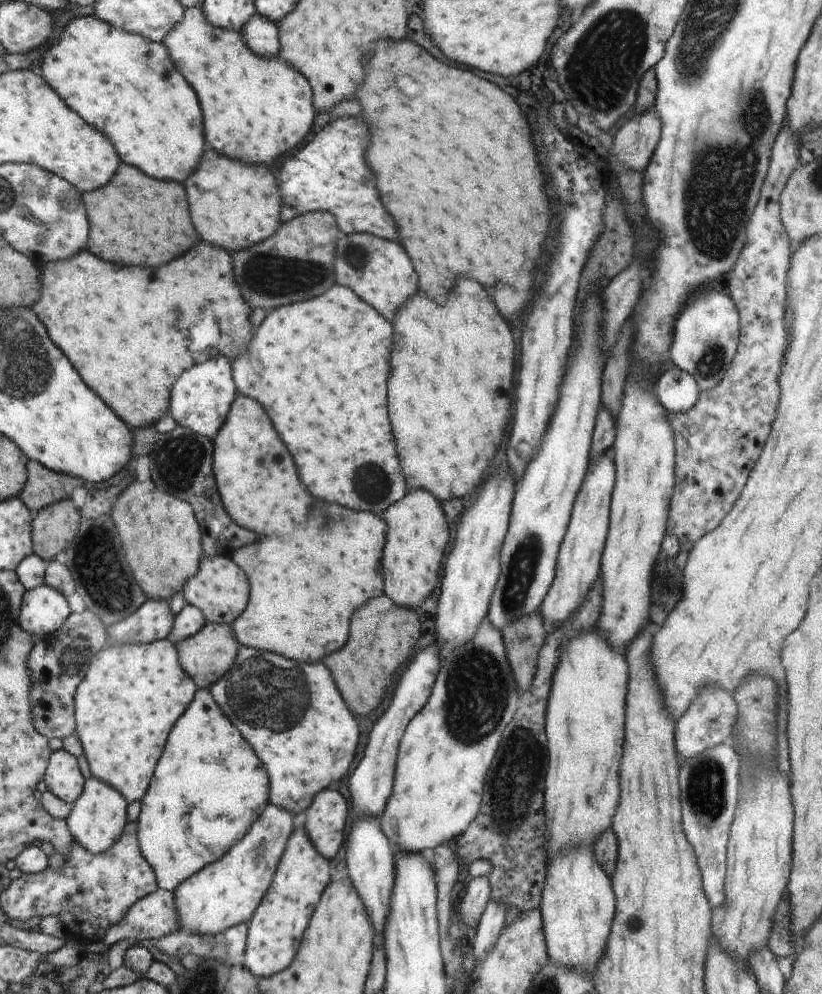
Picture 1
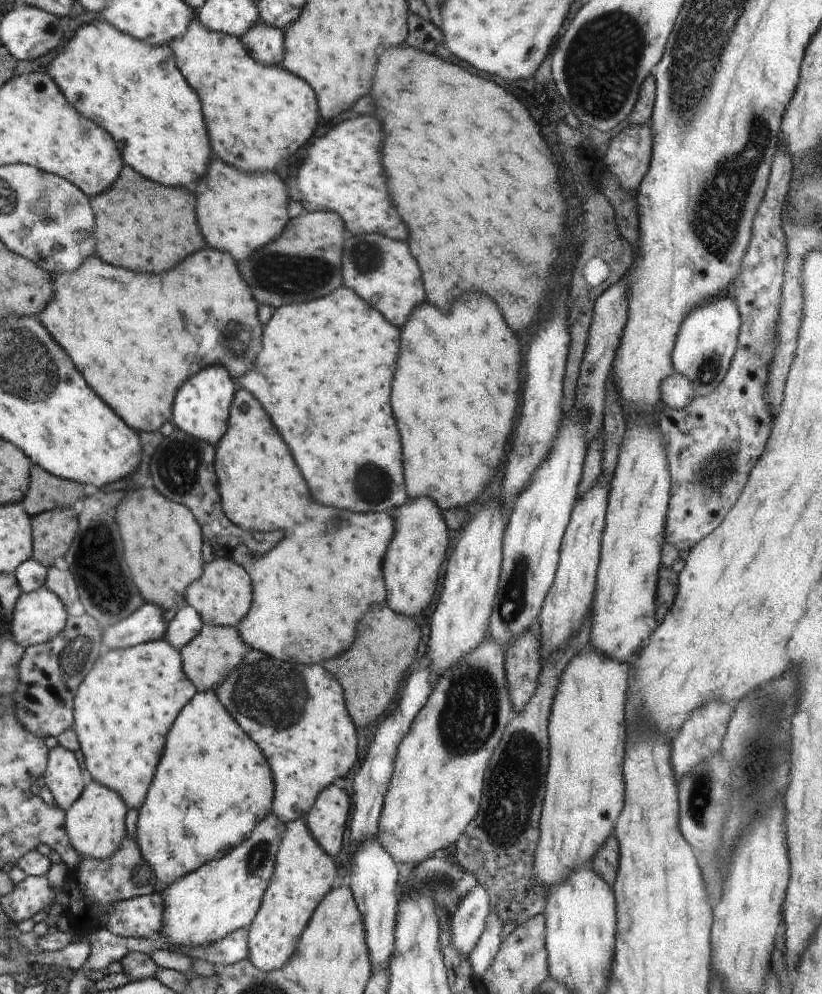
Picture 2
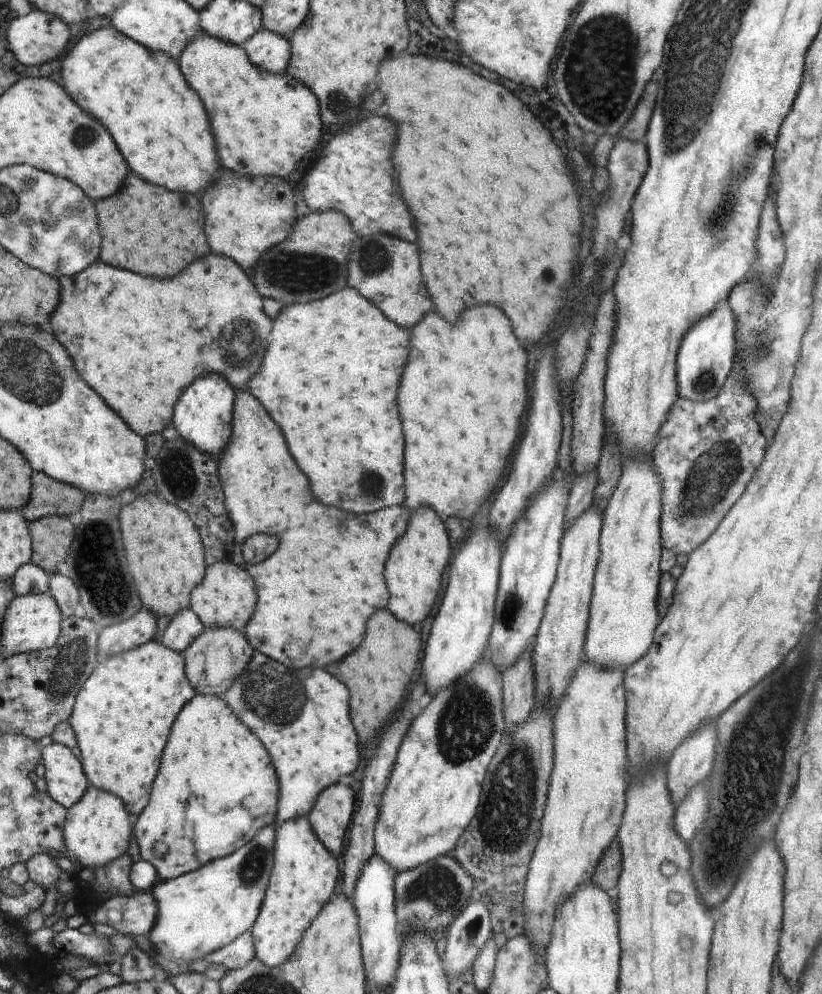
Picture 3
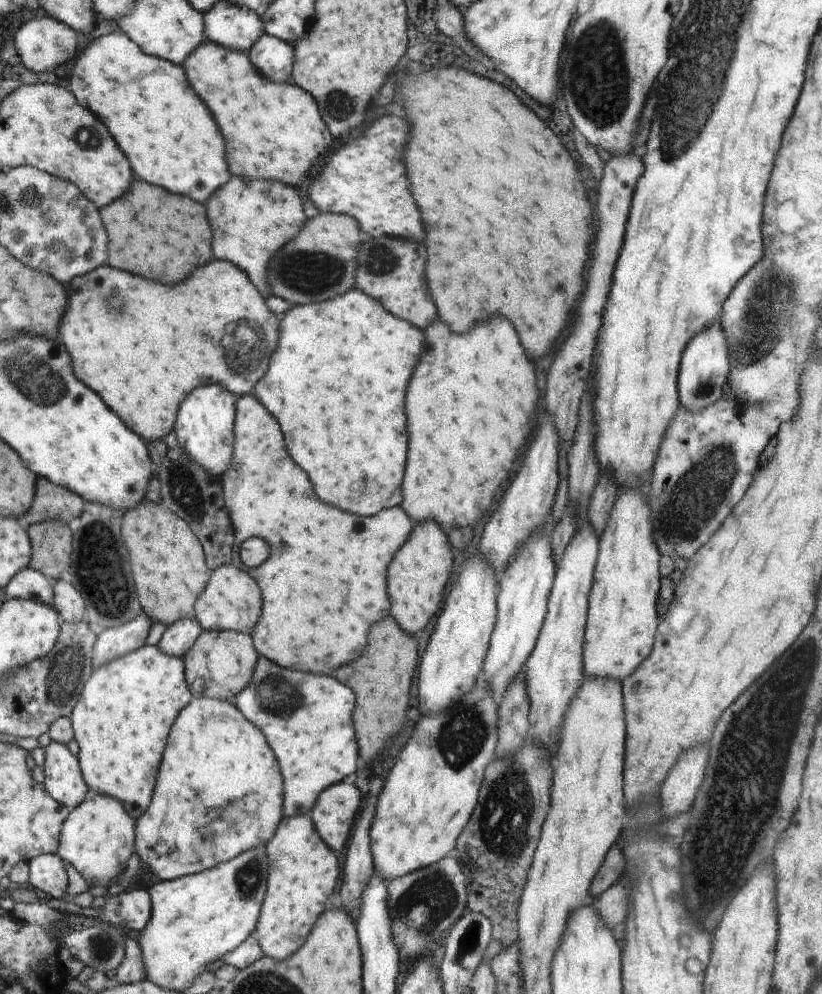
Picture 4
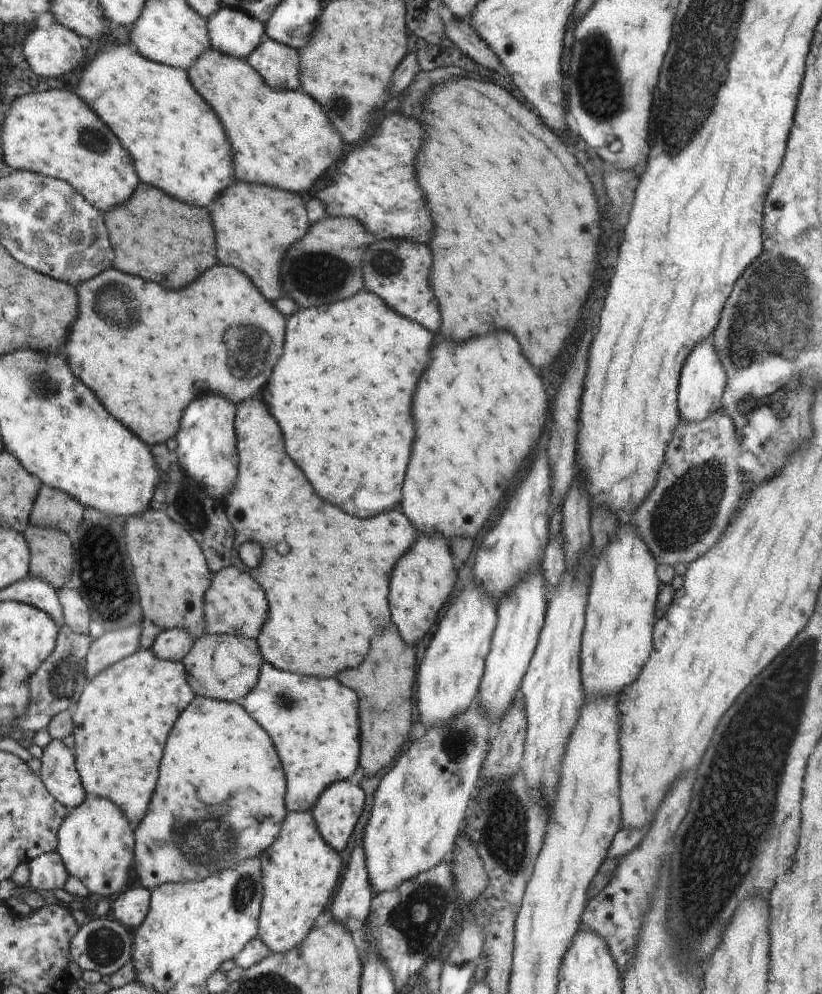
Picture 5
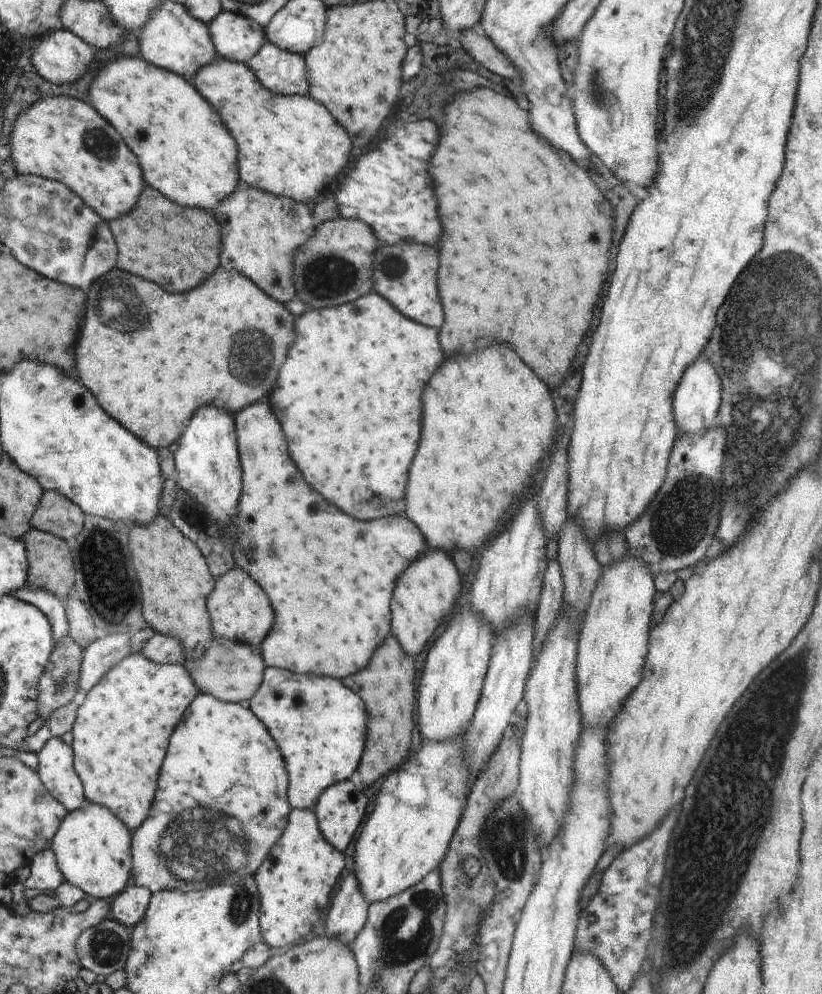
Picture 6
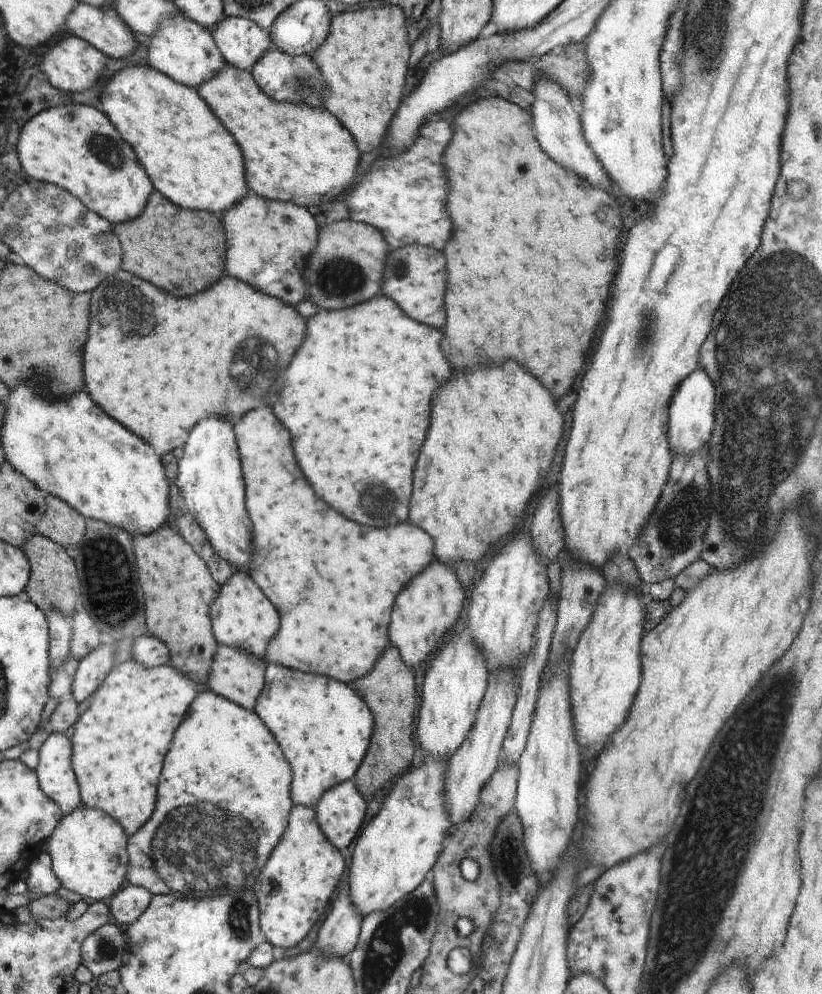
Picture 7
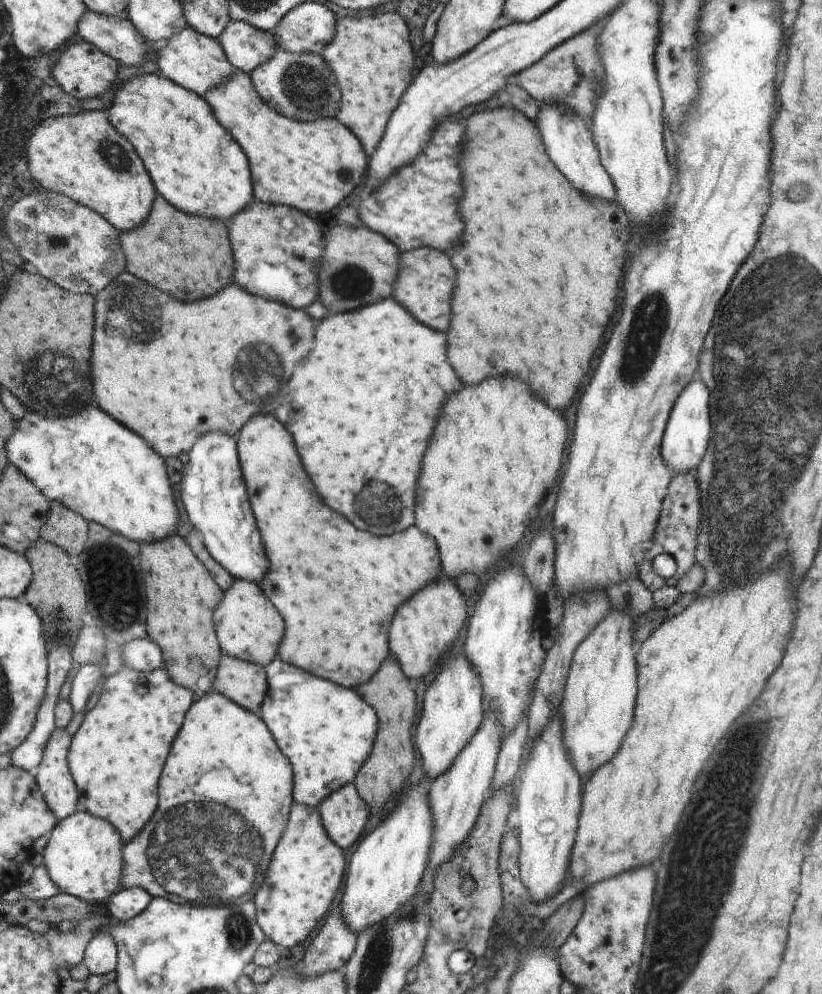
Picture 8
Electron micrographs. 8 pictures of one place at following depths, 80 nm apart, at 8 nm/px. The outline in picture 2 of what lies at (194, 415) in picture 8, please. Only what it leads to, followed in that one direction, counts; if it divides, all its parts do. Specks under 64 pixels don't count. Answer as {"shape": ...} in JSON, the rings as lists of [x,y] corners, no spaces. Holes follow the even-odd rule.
{"shape":[[[212,248],[200,250],[194,258],[186,258],[182,266],[158,276],[116,268],[102,262],[100,257],[89,258],[74,272],[55,271],[51,274],[54,302],[50,302],[38,318],[42,318],[42,322],[46,322],[46,330],[50,330],[50,334],[70,350],[70,358],[74,358],[78,370],[86,374],[85,381],[90,382],[106,402],[110,402],[110,407],[126,424],[138,433],[158,431],[165,422],[172,420],[173,404],[181,386],[199,370],[216,364],[228,368],[234,378],[240,378],[253,369],[256,356],[262,350],[264,325],[253,291],[249,283],[242,280],[238,270],[240,268],[236,268],[230,254]],[[140,292],[148,292],[148,296],[136,296]],[[136,324],[142,326],[136,328]]]}

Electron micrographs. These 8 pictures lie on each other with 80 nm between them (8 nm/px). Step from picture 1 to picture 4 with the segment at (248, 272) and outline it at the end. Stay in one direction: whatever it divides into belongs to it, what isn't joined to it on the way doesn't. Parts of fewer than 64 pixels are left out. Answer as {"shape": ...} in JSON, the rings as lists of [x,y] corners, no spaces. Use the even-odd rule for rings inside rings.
{"shape":[[[320,213],[288,244],[277,250],[269,266],[269,288],[275,297],[293,305],[321,303],[356,288],[357,252],[361,248],[360,223],[342,213]]]}

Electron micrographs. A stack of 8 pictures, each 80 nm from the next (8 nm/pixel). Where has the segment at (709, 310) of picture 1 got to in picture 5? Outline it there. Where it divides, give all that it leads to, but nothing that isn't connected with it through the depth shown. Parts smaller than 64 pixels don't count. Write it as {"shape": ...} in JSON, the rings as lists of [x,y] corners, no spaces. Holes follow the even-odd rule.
{"shape":[[[710,336],[702,344],[696,345],[681,370],[679,385],[677,386],[677,407],[680,418],[690,423],[697,423],[718,413],[726,383],[726,373],[715,353],[713,336]]]}

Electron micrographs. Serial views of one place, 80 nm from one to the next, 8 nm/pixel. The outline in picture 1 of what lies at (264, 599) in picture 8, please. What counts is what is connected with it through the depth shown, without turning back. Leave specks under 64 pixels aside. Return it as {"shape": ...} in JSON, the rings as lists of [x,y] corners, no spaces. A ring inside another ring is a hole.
{"shape":[[[202,557],[199,572],[186,582],[184,598],[188,605],[194,605],[208,623],[224,623],[232,625],[249,604],[250,582],[244,571],[234,563],[231,557]]]}

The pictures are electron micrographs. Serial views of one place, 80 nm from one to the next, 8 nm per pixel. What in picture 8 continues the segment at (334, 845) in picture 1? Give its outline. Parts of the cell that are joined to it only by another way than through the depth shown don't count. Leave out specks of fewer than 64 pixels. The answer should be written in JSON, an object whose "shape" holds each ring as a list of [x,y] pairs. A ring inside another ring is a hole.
{"shape":[[[354,783],[330,793],[318,810],[329,837],[339,847],[350,848],[360,840],[368,822],[368,810]]]}

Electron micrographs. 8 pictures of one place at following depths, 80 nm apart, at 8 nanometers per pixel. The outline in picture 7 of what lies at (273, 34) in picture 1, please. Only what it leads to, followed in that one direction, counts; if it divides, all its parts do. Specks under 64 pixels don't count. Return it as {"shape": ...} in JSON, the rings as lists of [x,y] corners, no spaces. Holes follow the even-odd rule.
{"shape":[[[271,46],[270,50],[258,60],[251,73],[261,90],[270,94],[269,97],[274,98],[276,102],[294,102],[318,108],[322,98],[328,96],[328,86],[322,78],[320,68],[312,62],[311,55],[289,55],[286,51]]]}

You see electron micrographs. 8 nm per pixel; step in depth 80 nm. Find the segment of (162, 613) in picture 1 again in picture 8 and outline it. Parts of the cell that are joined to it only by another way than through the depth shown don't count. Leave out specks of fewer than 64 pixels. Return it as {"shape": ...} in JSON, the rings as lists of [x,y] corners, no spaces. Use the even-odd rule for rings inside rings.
{"shape":[[[82,665],[78,672],[76,672],[73,680],[69,701],[73,708],[73,714],[84,712],[86,704],[90,700],[90,696],[95,691],[94,688],[98,686],[100,679],[103,678],[102,665]]]}

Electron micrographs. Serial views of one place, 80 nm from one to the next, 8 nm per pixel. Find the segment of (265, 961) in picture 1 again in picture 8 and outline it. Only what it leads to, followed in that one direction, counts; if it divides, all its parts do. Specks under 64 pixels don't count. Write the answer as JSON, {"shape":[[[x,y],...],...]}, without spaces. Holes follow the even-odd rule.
{"shape":[[[293,803],[288,828],[281,837],[273,862],[252,895],[257,908],[257,923],[266,938],[284,948],[300,944],[324,918],[346,870],[344,852],[329,837],[318,808]]]}

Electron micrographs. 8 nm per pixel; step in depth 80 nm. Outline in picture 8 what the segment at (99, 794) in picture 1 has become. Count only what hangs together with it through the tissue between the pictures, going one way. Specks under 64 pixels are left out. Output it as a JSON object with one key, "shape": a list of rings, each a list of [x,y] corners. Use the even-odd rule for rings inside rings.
{"shape":[[[81,807],[73,815],[58,822],[48,837],[42,853],[43,865],[60,893],[96,906],[118,890],[124,870],[124,844],[120,832],[111,822]]]}

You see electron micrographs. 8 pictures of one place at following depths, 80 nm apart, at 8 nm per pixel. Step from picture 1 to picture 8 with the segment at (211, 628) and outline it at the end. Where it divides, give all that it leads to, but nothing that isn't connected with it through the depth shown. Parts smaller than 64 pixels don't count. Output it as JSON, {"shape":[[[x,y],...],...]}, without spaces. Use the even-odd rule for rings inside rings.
{"shape":[[[222,652],[213,690],[258,714],[268,696],[268,674],[256,663],[247,663]]]}

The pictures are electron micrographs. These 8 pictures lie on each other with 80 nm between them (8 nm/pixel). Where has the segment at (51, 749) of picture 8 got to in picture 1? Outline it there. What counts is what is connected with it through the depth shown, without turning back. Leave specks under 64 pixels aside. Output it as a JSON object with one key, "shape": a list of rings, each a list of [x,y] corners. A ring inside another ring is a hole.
{"shape":[[[66,749],[54,751],[50,764],[46,769],[44,784],[47,790],[66,804],[76,804],[82,794],[84,778],[78,768],[78,760]]]}

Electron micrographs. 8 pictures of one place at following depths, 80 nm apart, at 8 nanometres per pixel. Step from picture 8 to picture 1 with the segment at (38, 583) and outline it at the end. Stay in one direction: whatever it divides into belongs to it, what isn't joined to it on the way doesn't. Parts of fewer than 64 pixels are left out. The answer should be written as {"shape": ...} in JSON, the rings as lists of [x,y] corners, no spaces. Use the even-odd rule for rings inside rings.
{"shape":[[[71,498],[38,511],[33,522],[34,554],[46,563],[54,561],[58,552],[73,544],[78,524],[81,524],[80,514]]]}

